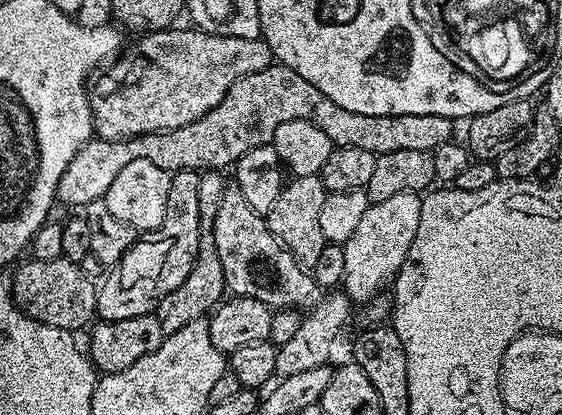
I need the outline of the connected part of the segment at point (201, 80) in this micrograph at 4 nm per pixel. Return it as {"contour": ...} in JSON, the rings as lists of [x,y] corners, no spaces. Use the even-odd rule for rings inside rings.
{"contour":[[[196,27],[181,28],[138,36],[137,42],[130,49],[128,46],[106,73],[96,74],[97,82],[94,85],[92,82],[87,92],[95,133],[100,140],[125,141],[129,137],[187,127],[207,115],[207,111],[219,107],[223,95],[243,75],[274,64],[271,47],[261,37],[239,39],[222,33],[204,33]]]}

